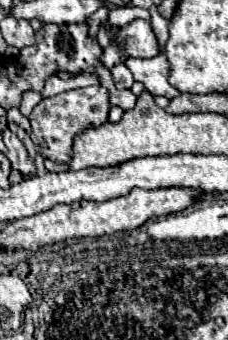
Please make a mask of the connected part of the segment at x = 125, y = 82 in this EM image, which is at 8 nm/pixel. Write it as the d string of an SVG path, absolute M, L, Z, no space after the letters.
M117 63L117 65L111 69L111 73L113 73L113 81L115 81L115 85L117 85L119 89L131 89L131 85L135 83L135 79L133 79L131 71L125 67L125 63Z

